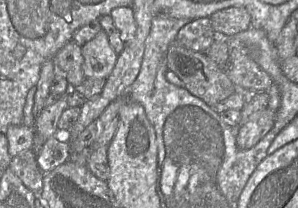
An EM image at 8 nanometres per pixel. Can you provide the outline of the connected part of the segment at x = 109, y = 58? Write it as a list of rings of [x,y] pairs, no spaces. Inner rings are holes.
[[[101,29],[96,36],[81,46],[85,78],[106,79],[116,64],[118,54],[111,47],[108,35]]]

